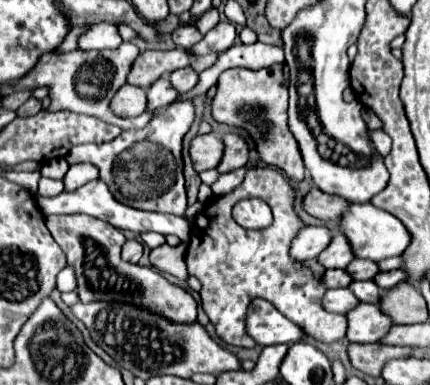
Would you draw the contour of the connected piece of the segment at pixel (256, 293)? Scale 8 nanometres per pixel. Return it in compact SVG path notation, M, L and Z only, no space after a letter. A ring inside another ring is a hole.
M252 168L246 172L246 178L238 188L234 188L230 194L212 198L192 222L192 238L186 250L188 272L200 280L204 312L214 324L216 334L228 344L243 348L257 346L245 330L246 312L254 298L272 302L280 314L296 322L306 336L318 342L332 344L346 336L344 316L330 314L320 304L326 288L320 284L320 280L312 278L308 268L288 256L292 236L296 236L296 232L304 226L292 208L296 198L298 196L292 190L290 180L280 170ZM244 198L260 198L270 204L274 222L264 230L246 230L238 226L232 218L232 206ZM314 290L318 300L316 304Z

